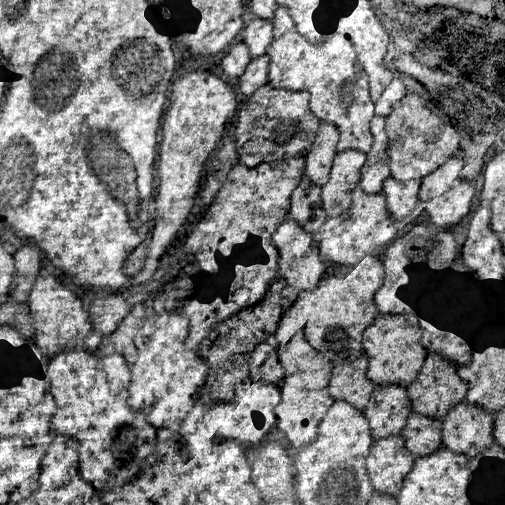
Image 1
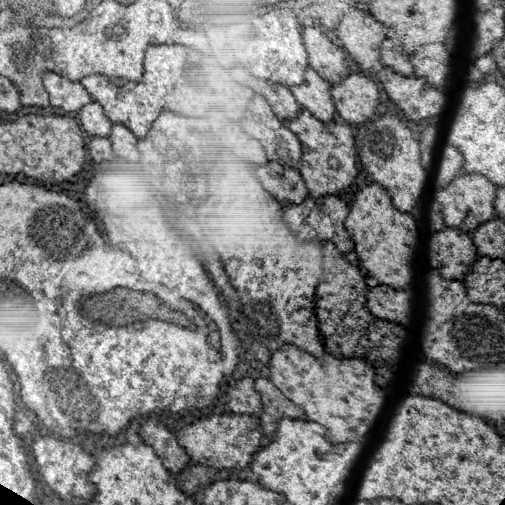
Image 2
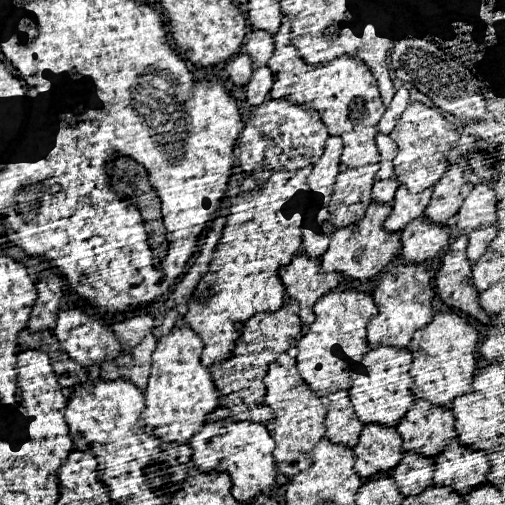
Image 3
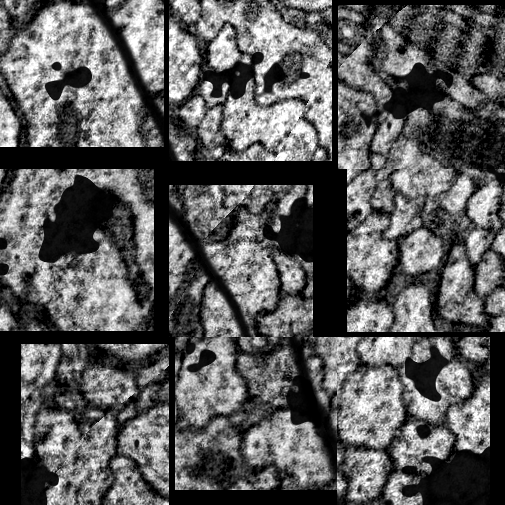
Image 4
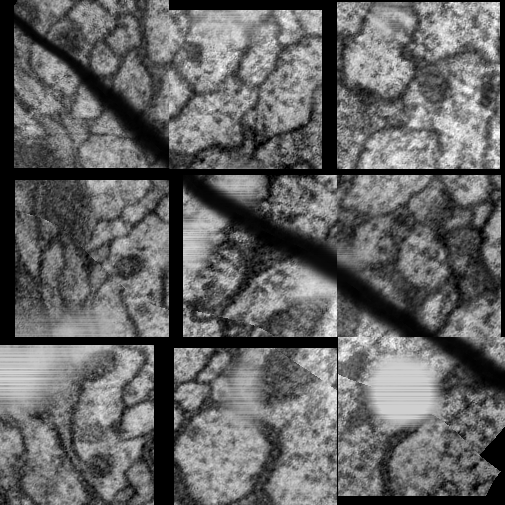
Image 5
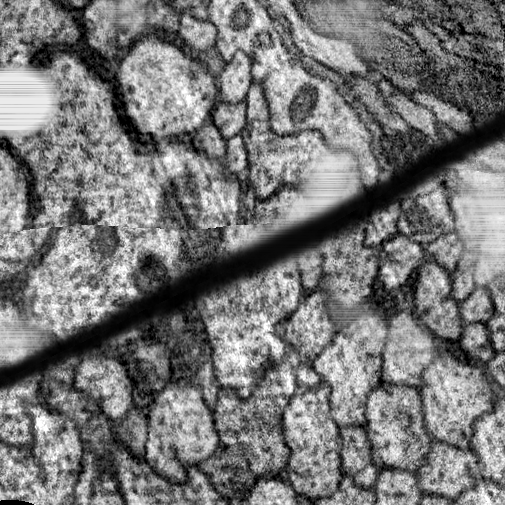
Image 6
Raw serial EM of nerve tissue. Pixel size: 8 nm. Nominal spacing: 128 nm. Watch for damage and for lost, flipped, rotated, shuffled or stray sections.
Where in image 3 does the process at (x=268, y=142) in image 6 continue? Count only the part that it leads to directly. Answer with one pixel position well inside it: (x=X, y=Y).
(x=345, y=94)

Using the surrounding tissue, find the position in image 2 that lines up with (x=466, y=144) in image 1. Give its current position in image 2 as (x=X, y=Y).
(x=297, y=2)

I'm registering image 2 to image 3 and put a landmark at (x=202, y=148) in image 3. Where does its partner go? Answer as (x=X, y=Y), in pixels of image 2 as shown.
(x=148, y=236)

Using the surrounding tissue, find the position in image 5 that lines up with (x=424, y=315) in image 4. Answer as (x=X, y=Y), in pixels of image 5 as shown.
(x=153, y=107)

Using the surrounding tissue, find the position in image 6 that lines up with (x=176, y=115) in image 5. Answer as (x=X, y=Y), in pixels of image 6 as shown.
(x=378, y=336)

